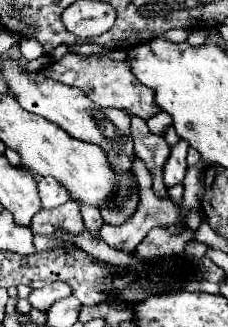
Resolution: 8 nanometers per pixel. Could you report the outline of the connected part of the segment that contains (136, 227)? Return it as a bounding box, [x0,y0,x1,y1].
[99,159,181,253]

